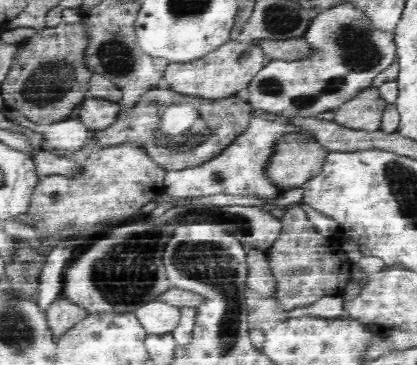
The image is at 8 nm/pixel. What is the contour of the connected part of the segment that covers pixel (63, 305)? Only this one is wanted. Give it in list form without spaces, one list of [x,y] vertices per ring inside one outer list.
[[[62,292],[47,308],[47,320],[50,322],[52,330],[57,340],[65,330],[79,322],[87,313],[87,307],[77,303]]]

